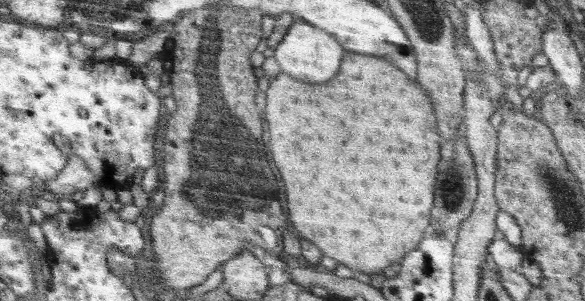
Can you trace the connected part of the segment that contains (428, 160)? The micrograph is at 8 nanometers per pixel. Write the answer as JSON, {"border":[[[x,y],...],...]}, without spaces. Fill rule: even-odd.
{"border":[[[351,53],[341,63],[341,77],[337,77],[337,81],[329,81],[329,85],[305,85],[305,83],[295,81],[290,75],[277,74],[266,91],[266,105],[267,109],[264,112],[267,115],[267,125],[269,125],[271,153],[273,153],[275,165],[279,163],[279,171],[285,179],[289,219],[293,219],[291,221],[293,227],[305,239],[309,239],[315,247],[323,251],[323,256],[332,257],[353,271],[357,270],[370,275],[382,272],[385,267],[401,261],[415,247],[419,247],[421,235],[429,225],[429,213],[433,207],[433,189],[435,189],[435,179],[437,179],[437,163],[441,159],[439,149],[441,149],[443,139],[437,135],[437,129],[435,129],[437,121],[435,121],[431,97],[425,91],[421,91],[417,83],[409,81],[401,69],[389,65],[383,59],[379,61],[379,57]]]}

